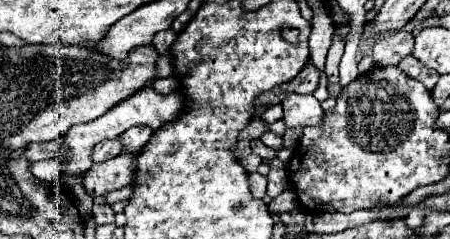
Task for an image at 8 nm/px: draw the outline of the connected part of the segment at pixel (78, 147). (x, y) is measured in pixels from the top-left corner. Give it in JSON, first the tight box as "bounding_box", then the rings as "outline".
{"bounding_box":[57,80,182,221],"outline":[[[154,80],[148,83],[146,87],[142,87],[140,91],[136,91],[134,95],[130,95],[126,101],[120,101],[118,105],[114,105],[108,113],[104,113],[104,117],[98,117],[98,119],[88,121],[88,123],[72,125],[64,133],[64,143],[66,143],[66,149],[68,149],[68,159],[66,159],[66,163],[62,163],[62,172],[57,182],[72,191],[77,200],[77,209],[82,219],[87,221],[91,218],[92,214],[92,197],[82,187],[82,177],[92,167],[90,165],[92,147],[96,143],[104,141],[104,139],[116,139],[128,127],[148,125],[152,129],[158,129],[158,125],[164,125],[166,121],[174,121],[174,117],[178,117],[178,105],[182,105],[182,101],[178,101],[178,91],[170,93],[170,95],[158,95],[152,88],[153,82]]]}

